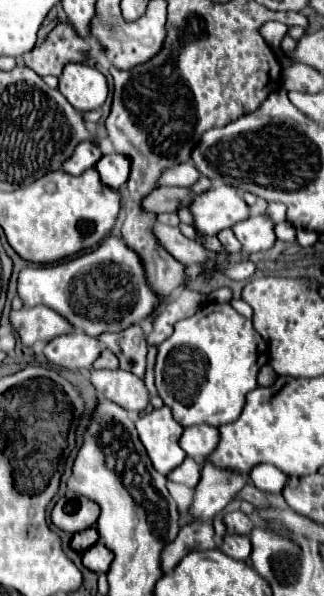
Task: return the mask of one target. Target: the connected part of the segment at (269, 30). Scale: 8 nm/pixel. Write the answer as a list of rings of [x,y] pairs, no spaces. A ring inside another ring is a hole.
[[[269,21],[269,23],[265,23],[261,29],[259,29],[259,33],[261,33],[261,37],[271,45],[271,47],[275,47],[275,49],[279,49],[281,47],[281,41],[283,41],[283,37],[287,35],[287,25],[283,25],[283,23],[277,23],[277,21]]]

